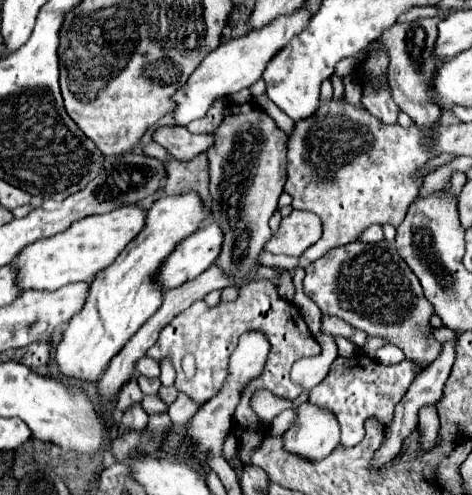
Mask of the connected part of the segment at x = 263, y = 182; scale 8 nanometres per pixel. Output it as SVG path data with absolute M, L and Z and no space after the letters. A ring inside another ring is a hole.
M254 103L244 105L228 105L224 113L222 125L214 133L214 145L206 151L210 163L210 211L214 221L218 221L224 243L222 253L218 255L218 267L224 269L230 277L242 279L248 275L254 265L258 265L258 255L264 249L264 243L270 239L272 231L268 227L268 219L278 207L278 197L284 189L286 181L286 141L288 135L276 127L274 119Z

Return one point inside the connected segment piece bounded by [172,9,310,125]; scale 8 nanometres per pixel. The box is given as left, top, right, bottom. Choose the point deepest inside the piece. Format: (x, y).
(237, 64)

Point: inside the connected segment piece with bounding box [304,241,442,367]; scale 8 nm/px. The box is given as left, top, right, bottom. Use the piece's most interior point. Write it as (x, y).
(366, 284)

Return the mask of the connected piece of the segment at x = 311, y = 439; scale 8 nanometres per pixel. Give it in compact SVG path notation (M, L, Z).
M310 401L294 407L296 419L284 433L284 449L310 461L320 461L340 443L340 425L334 413Z

